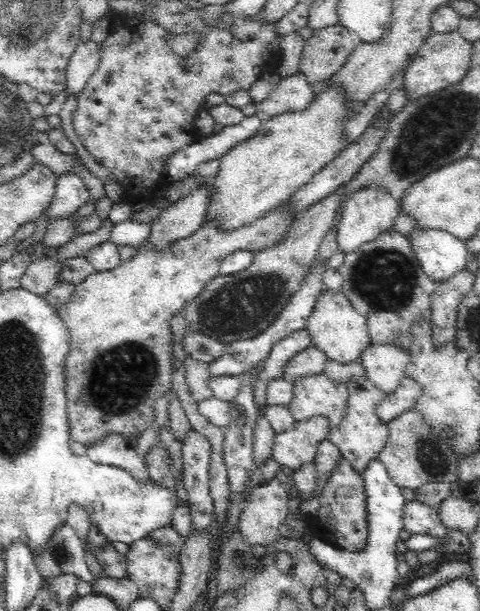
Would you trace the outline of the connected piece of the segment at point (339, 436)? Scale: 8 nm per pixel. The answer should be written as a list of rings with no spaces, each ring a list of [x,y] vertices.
[[[367,377],[350,379],[347,383],[349,393],[346,413],[338,427],[329,432],[328,439],[338,447],[341,457],[350,462],[354,471],[362,474],[372,459],[378,458],[382,449],[386,446],[389,429],[386,423],[377,416],[379,403],[387,396],[380,387],[376,387]]]

